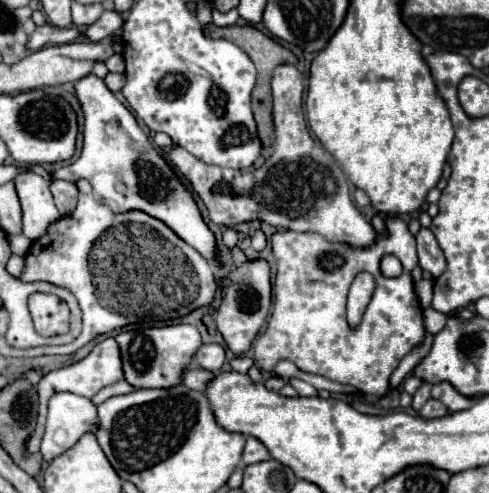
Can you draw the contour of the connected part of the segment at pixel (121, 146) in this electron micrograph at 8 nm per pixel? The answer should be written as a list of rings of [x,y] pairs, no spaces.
[[[88,73],[74,85],[78,103],[84,113],[84,143],[82,155],[72,165],[54,171],[54,177],[66,181],[88,179],[94,187],[94,197],[98,203],[110,205],[114,213],[124,213],[128,209],[140,209],[160,221],[164,221],[178,237],[192,245],[200,255],[214,263],[214,235],[202,221],[202,215],[188,193],[188,189],[174,175],[170,165],[152,147],[148,135],[140,129],[134,115],[114,97],[106,83]]]

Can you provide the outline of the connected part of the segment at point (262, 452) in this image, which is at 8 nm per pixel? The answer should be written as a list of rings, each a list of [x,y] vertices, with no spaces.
[[[246,437],[246,447],[242,453],[242,463],[244,465],[252,465],[252,463],[260,463],[270,459],[268,449],[256,439],[256,437]]]

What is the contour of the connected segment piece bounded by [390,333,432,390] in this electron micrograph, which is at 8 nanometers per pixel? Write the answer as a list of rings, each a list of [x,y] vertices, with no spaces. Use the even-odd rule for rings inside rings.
[[[428,333],[426,335],[426,339],[424,339],[424,345],[420,345],[420,349],[414,349],[410,355],[406,355],[402,361],[400,361],[400,365],[398,365],[398,369],[392,373],[392,377],[390,377],[390,389],[394,389],[394,387],[398,386],[404,377],[418,365],[418,361],[428,353],[428,349],[430,349],[430,345],[432,345],[432,335]]]

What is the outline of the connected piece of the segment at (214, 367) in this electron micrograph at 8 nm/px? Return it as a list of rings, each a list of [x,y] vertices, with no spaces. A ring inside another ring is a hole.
[[[218,343],[202,345],[202,347],[196,351],[196,361],[198,361],[198,365],[200,365],[202,369],[206,369],[206,371],[212,371],[212,373],[216,373],[216,371],[222,369],[224,359],[226,359],[224,347],[218,345]]]

